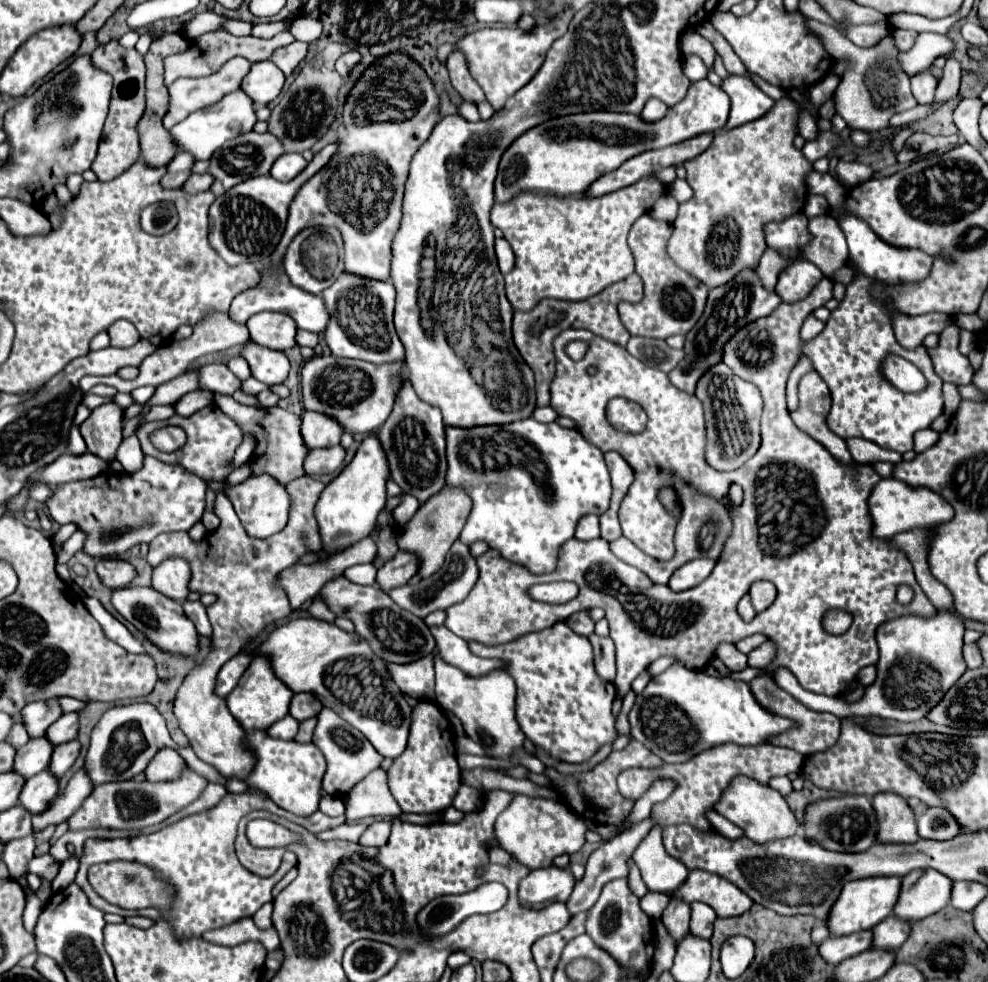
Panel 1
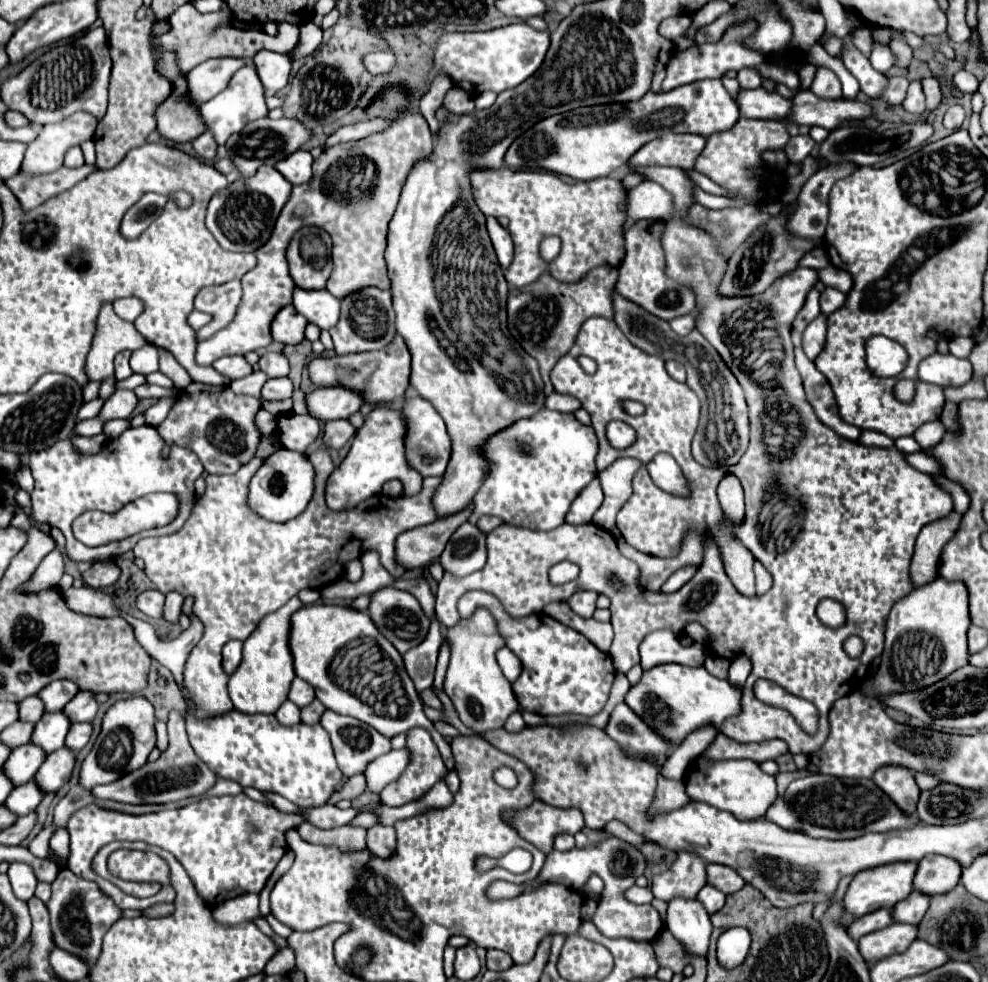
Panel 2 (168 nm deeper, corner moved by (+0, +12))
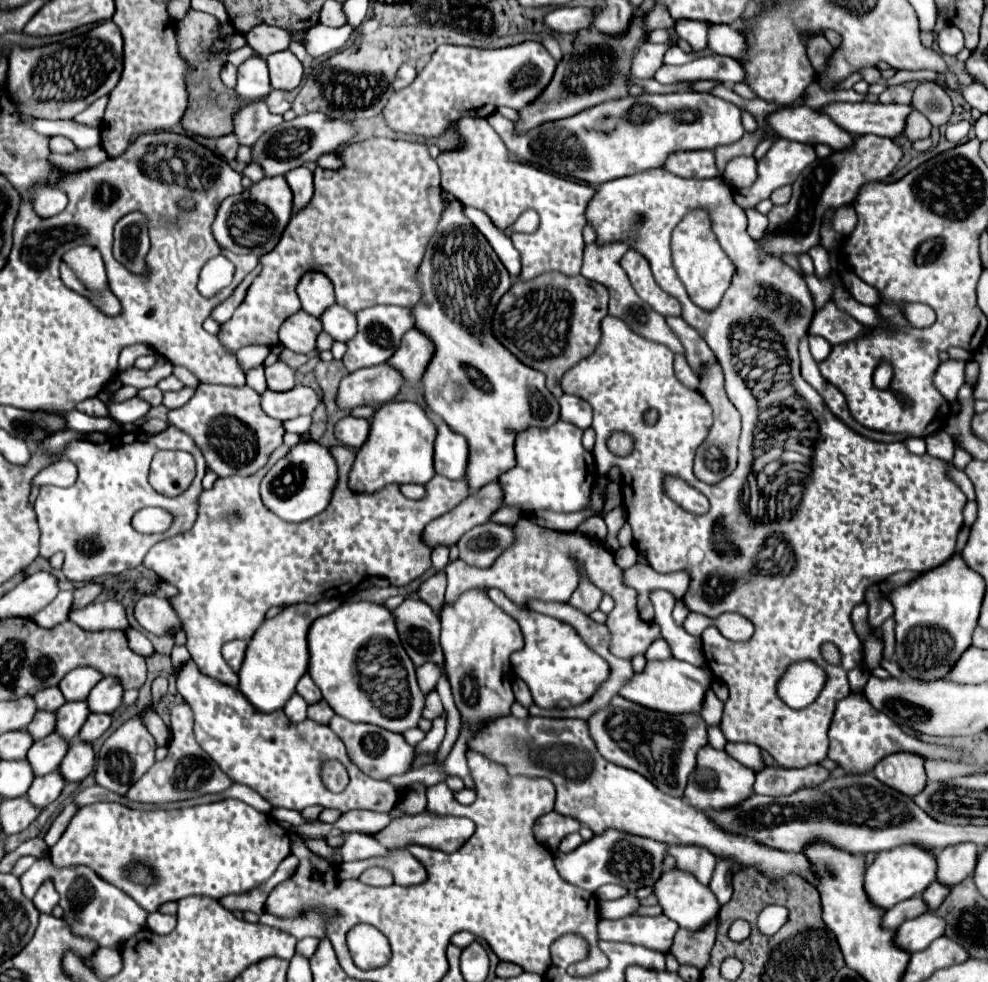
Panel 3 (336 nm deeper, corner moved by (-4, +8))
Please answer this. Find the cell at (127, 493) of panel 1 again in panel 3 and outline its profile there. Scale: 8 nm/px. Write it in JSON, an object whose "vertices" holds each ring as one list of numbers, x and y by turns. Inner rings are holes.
{"vertices":[[169,426,167,430,159,432,159,434,143,434,143,432,119,432,119,436,109,436,105,442,101,444,93,444,87,440,71,440,65,450,59,454,59,460,69,460,77,466,79,476,77,482,69,488,57,488,57,486,41,486,37,500,35,500,35,514,37,514,37,522,39,522,39,530,41,530,41,556,43,558,51,558,55,552,65,552,65,562,63,562,63,574,73,580,73,582,91,582,93,578,105,576,105,574,121,574,123,570,129,568,137,568,143,562,143,556,149,552,149,548,153,544,157,544,159,540,165,538,173,538,177,534,183,534,187,530,191,530,195,516,197,516,197,496,201,494,203,486,201,480,205,476,205,458,201,454,201,450,193,444,193,440,183,434,181,430],[159,450,185,450,189,452,195,462,197,462,197,476,191,482,191,486,179,494,179,496,161,496,159,492,155,492,151,488,151,484,147,482,149,476,149,464,155,456,155,452],[145,506,161,506,173,512,175,520,173,526,163,532,163,534,153,534,153,536,145,536,145,534,137,534,131,528,131,518,137,510,145,508]]}

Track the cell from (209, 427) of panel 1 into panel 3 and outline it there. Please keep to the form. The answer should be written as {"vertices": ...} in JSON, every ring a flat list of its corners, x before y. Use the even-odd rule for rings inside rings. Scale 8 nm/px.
{"vertices":[[199,384,191,400,167,414,169,424,189,434,205,456,207,468,217,476,251,476,263,468,275,448,283,444,283,426,279,420,261,412,259,394,249,388,225,388,213,384]]}

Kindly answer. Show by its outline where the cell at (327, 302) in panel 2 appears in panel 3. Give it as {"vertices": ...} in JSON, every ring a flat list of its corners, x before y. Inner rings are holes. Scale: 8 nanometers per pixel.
{"vertices":[[333,304,331,308,327,308,319,316,319,322,323,326,323,332,327,332,329,336,333,336,333,340,339,340,339,342,351,340,357,332,355,314,351,314,347,308,341,308,339,304]]}

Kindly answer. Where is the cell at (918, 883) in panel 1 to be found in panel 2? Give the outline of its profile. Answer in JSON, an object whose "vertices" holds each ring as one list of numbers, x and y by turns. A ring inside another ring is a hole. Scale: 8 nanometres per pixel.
{"vertices":[[925,856,915,874,915,890,929,896,953,890,961,878,961,864,949,856]]}

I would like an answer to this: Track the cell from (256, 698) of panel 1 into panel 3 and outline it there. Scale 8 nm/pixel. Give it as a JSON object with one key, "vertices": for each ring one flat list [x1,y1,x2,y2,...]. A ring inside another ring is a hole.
{"vertices":[[325,598,315,604,293,604,259,626,255,636,249,640,245,660,239,670,239,690,259,712,281,710,295,694,295,686,307,672,309,662,307,630,315,618,333,612,339,604,341,600,337,598]]}

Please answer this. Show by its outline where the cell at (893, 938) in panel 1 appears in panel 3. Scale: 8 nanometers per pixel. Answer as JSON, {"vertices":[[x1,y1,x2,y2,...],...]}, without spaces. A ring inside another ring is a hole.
{"vertices":[[931,882,929,888,923,892,923,900,929,906,929,912,935,912,947,894,949,894,949,888,945,888,939,882]]}

